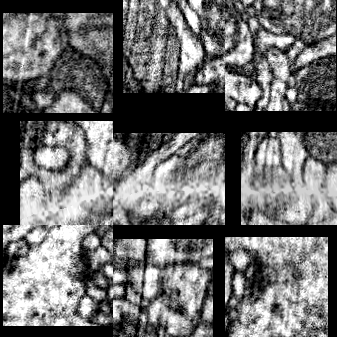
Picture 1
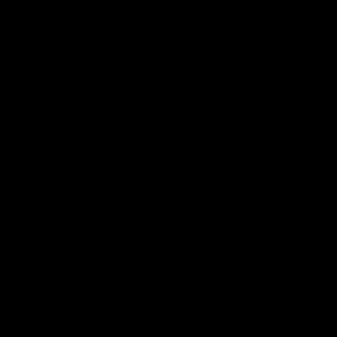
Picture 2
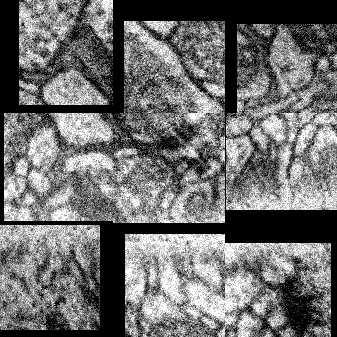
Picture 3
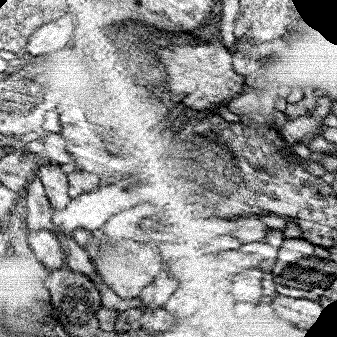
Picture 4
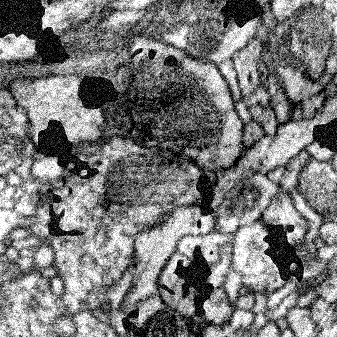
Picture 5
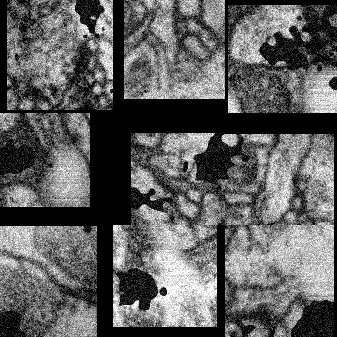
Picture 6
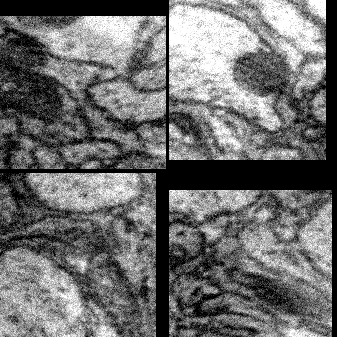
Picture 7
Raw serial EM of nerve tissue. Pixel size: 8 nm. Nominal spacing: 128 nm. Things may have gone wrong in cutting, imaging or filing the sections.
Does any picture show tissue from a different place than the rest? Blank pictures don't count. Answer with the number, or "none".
7

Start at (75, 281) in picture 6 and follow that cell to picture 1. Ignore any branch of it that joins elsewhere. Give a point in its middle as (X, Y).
(155, 32)

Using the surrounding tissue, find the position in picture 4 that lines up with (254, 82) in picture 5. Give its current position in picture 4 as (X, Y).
(40, 147)

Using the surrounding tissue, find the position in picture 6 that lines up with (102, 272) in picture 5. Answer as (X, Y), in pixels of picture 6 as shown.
(310, 186)

